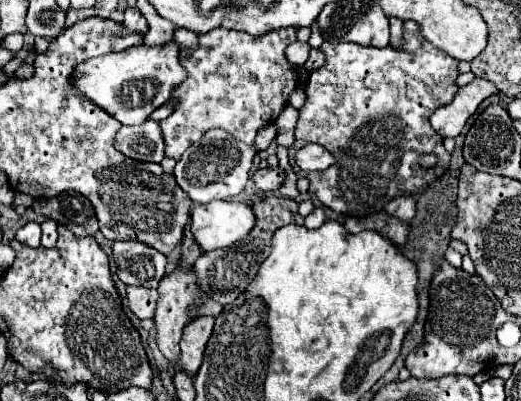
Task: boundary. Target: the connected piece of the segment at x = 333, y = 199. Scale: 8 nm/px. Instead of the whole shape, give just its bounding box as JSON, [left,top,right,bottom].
[290,22,458,218]

